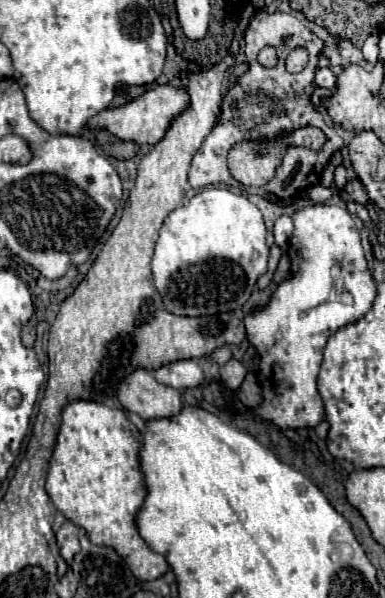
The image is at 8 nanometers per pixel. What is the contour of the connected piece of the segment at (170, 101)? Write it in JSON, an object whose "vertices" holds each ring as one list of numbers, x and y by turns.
{"vertices":[[165,84,165,86,157,86,153,90,147,90,143,96,135,98,133,102,129,102,125,106,107,108,107,110,95,114,89,120,89,128,107,128,111,134,115,134,121,140,133,140,137,144,153,146,165,136,165,132,171,126,171,122,175,120,175,116,179,116,179,112,187,110,187,106,189,106,187,90]]}

